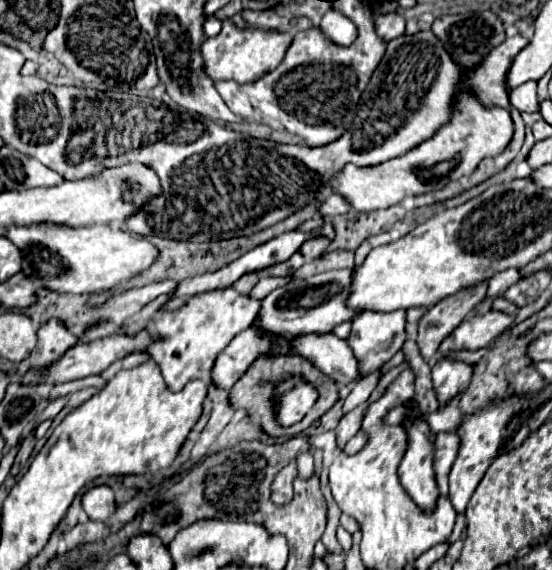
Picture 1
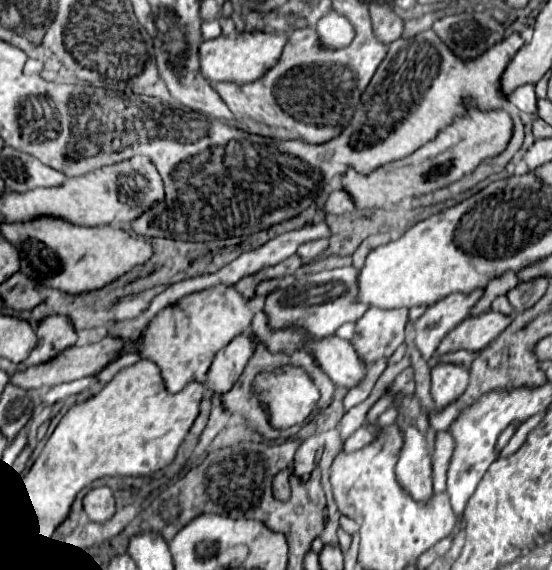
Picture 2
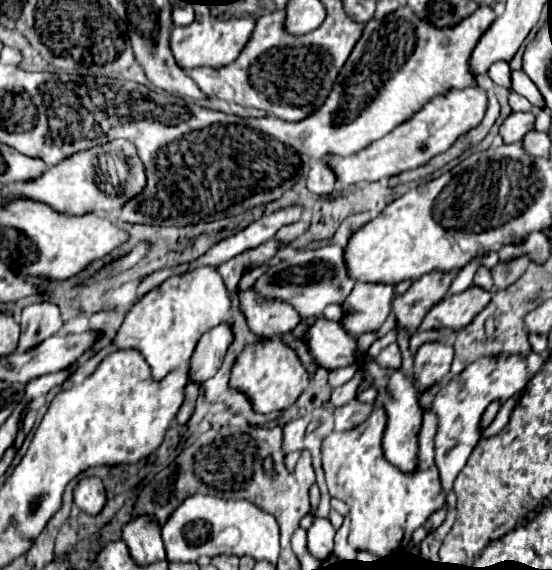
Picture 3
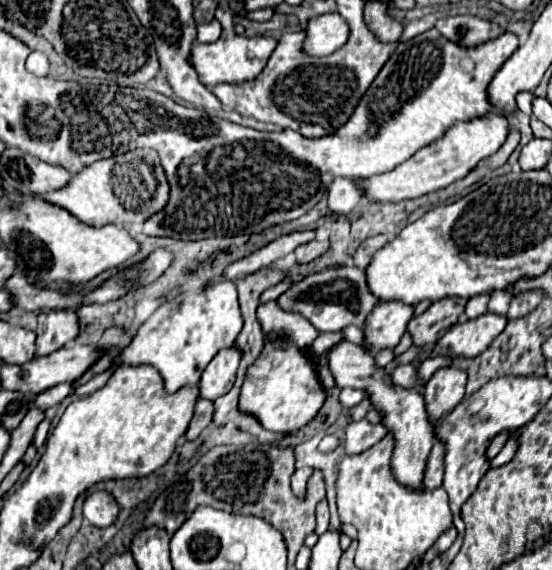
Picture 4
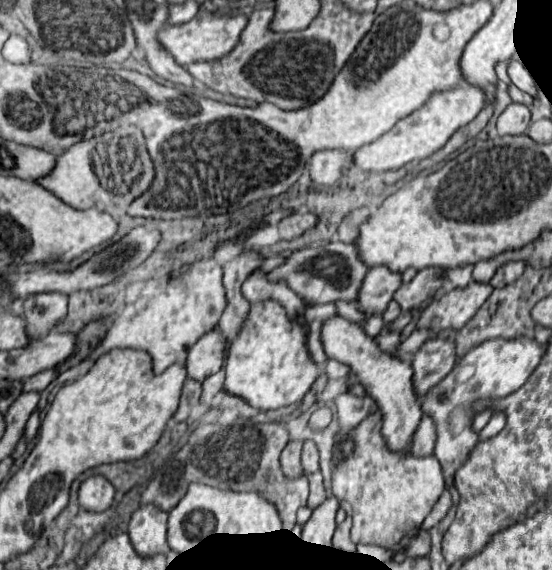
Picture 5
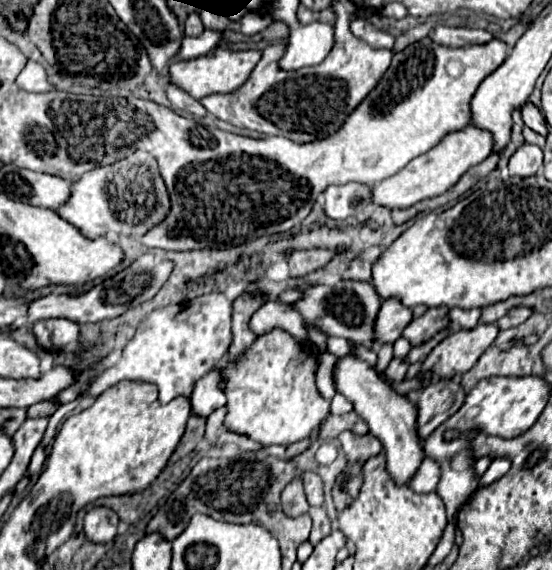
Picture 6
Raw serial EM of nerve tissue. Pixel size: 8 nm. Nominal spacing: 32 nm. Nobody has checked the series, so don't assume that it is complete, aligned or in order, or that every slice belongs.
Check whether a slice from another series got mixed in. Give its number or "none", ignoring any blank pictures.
none

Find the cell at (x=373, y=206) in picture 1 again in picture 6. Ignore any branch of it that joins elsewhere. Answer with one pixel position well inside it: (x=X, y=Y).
(x=427, y=177)

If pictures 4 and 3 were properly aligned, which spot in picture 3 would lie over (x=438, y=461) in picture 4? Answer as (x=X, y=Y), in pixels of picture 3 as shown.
(x=427, y=437)

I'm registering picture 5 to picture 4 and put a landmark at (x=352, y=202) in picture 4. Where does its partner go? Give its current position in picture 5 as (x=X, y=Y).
(x=334, y=175)

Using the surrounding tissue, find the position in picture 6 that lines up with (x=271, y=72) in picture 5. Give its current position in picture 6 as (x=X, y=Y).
(x=286, y=107)

